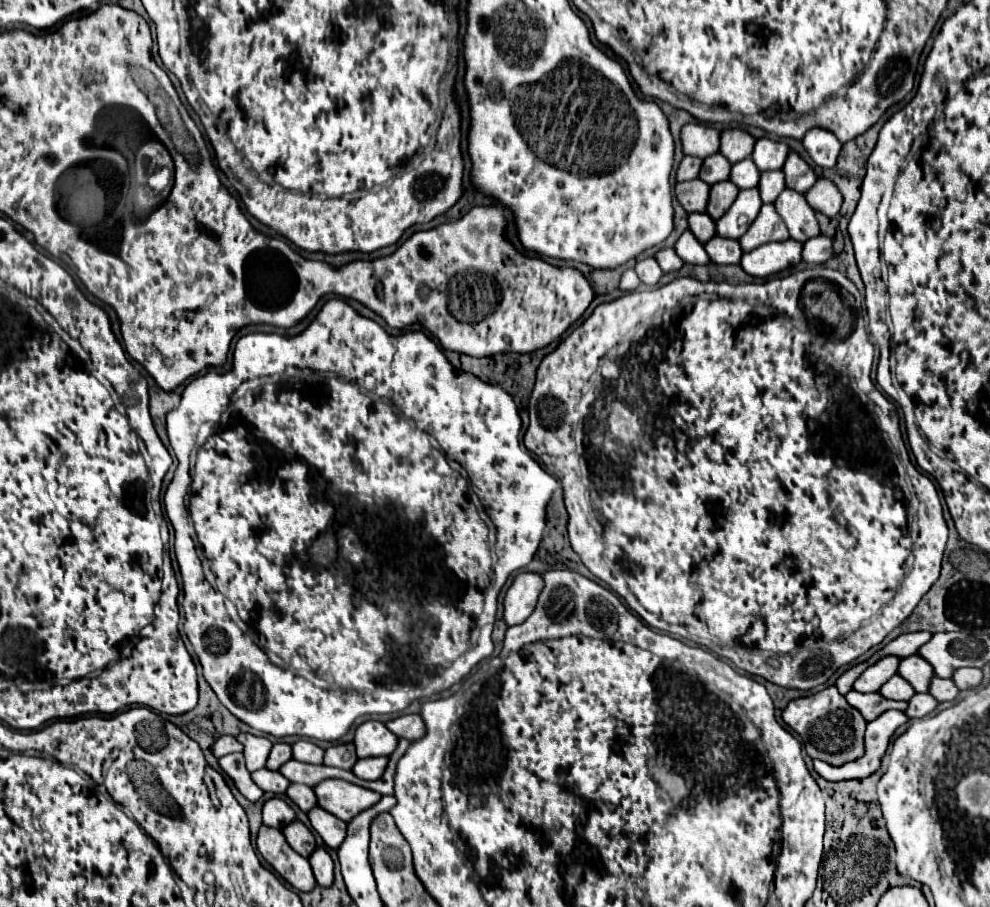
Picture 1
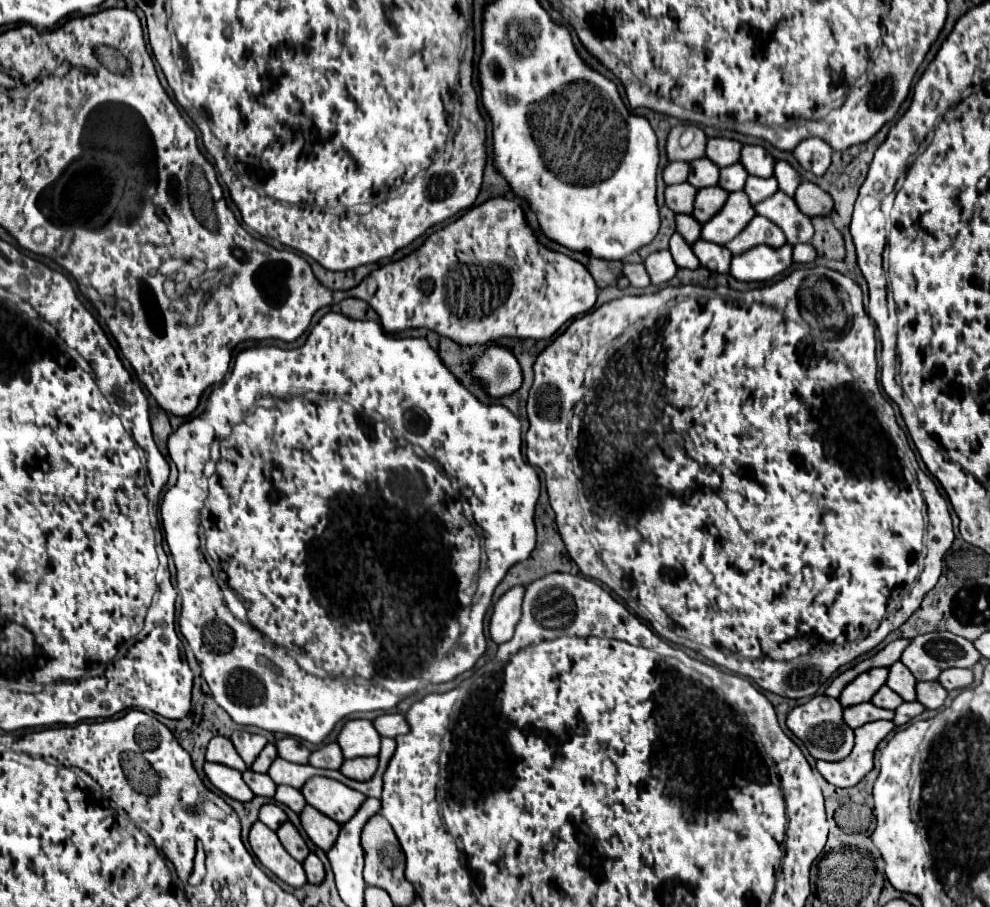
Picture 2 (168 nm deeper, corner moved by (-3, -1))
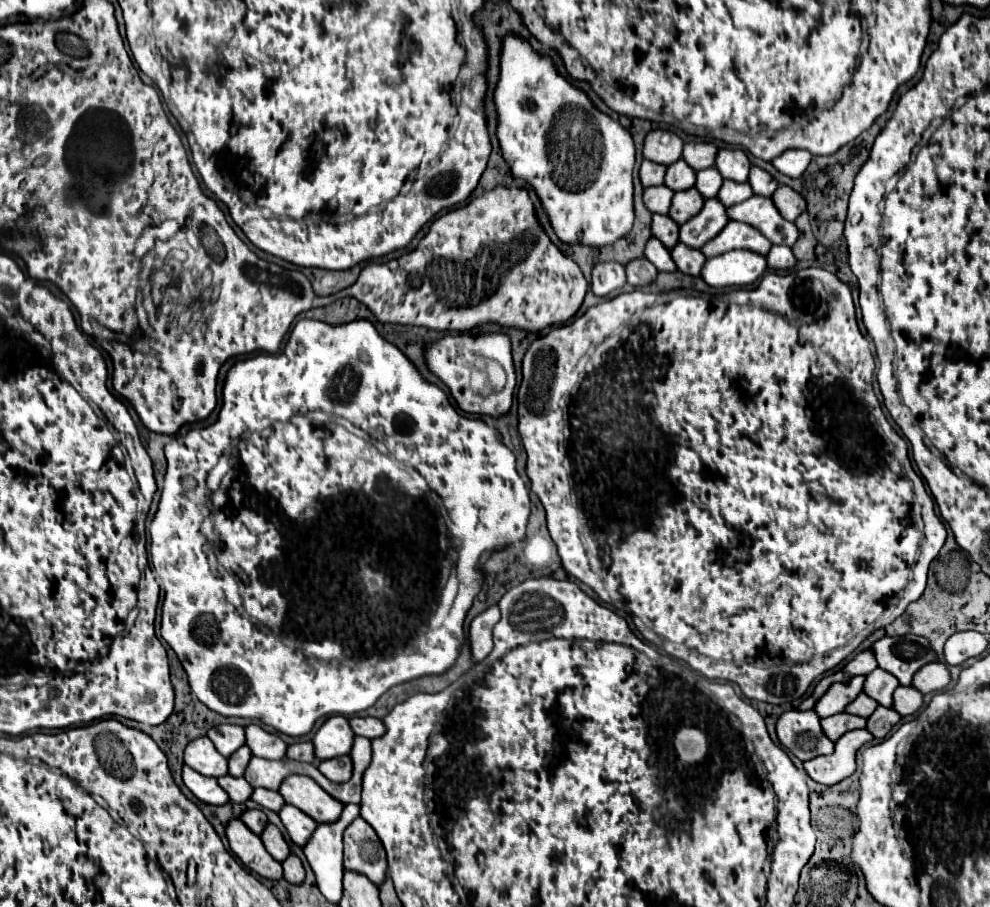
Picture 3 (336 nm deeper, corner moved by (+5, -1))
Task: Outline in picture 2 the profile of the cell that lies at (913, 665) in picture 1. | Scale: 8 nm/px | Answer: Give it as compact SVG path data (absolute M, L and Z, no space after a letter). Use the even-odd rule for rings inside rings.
M896 661L890 667L886 685L896 691L904 701L916 701L916 677L912 677L912 671L902 665L902 661Z

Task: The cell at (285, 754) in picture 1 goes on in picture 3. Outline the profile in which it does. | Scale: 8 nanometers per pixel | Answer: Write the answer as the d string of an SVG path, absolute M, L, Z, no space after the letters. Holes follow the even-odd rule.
M246 745L236 749L236 753L232 753L232 757L228 757L228 773L232 777L242 777L250 757L252 757L252 753L250 753L250 749Z

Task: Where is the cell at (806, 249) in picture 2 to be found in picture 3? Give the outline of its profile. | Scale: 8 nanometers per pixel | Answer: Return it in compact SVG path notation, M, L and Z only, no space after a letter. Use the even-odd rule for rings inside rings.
M772 245L766 257L768 257L768 267L776 271L788 271L796 265L796 257L792 255L792 249L786 245Z

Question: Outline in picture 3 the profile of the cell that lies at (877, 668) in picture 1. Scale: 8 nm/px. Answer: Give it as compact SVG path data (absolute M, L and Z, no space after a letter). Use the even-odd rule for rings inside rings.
M852 677L850 681L844 683L834 683L814 705L816 707L816 715L820 719L836 715L840 711L846 709L848 703L854 701L856 695L862 693L862 685L864 685L864 677Z

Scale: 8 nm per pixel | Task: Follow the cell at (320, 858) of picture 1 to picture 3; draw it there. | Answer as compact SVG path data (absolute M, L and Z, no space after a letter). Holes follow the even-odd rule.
M288 855L282 863L284 867L284 879L288 883L302 883L304 881L304 867L296 855Z

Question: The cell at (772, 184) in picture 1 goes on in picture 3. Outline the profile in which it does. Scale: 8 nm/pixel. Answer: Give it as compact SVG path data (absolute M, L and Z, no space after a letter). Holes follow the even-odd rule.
M724 181L724 185L720 187L720 193L718 193L718 199L724 207L742 203L748 197L752 197L750 185L748 183L736 183L736 181Z

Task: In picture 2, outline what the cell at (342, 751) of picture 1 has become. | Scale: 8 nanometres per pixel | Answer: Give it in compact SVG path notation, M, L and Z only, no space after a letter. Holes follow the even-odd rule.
M328 743L310 755L310 765L314 765L314 767L340 769L342 763L344 763L344 755L342 755L342 749L338 743Z

